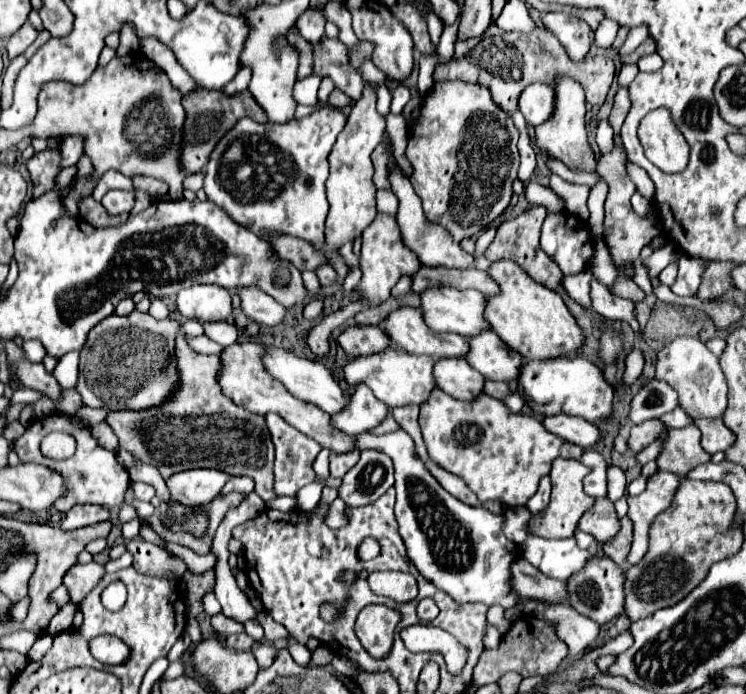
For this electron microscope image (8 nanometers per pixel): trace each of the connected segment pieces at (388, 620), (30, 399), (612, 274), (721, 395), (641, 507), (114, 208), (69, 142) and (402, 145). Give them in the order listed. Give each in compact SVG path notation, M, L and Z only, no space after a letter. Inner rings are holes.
M366 605L360 611L354 631L362 647L374 659L386 659L386 655L390 655L396 625L400 623L400 619L402 619L402 613L386 605Z
M18 387L18 391L14 391L14 397L12 397L12 403L16 405L34 405L38 399L42 399L44 395L40 391L30 391L26 387Z
M602 241L594 243L594 255L590 259L590 271L594 279L598 279L602 285L612 285L616 279L616 267L612 265L610 253Z
M686 337L674 339L674 343L666 343L658 351L656 361L656 379L664 379L678 393L680 407L692 417L722 417L726 409L726 379L722 375L718 357L712 355L700 339Z
M658 471L648 479L646 489L638 497L628 497L628 517L634 523L632 549L628 555L628 565L638 563L648 549L648 527L658 513L670 507L674 491L678 487L678 477L668 471Z
M112 189L102 197L102 205L110 215L122 215L130 213L134 207L134 189L122 191L122 189Z
M70 135L62 141L60 145L62 151L62 167L74 165L82 155L84 155L84 143L82 143L82 135Z
M389 113L385 117L386 133L392 141L393 155L396 162L404 170L405 175L409 178L412 174L412 167L406 159L405 151L408 143L407 126L402 115Z

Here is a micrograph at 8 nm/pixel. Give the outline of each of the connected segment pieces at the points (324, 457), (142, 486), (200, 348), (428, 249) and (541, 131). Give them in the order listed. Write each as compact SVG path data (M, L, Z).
M323 448L322 451L316 455L316 459L312 461L314 473L320 475L320 477L324 477L324 479L328 477L328 455L331 455L331 453L331 451L326 451L326 449Z
M132 483L134 489L134 497L140 501L150 501L154 497L154 487L146 485L146 483Z
M206 335L196 337L196 339L190 339L188 343L190 343L190 347L192 347L194 351L198 351L198 353L212 353L212 355L220 355L220 353L224 351L224 347L222 347L222 345L214 343L214 341L212 341L212 339L208 339Z
M393 168L389 171L388 179L391 184L391 190L399 200L398 212L398 225L400 225L400 231L402 231L402 239L408 247L414 249L414 253L418 255L420 263L422 265L428 265L428 267L438 267L438 265L444 265L444 267L470 267L472 265L472 255L468 255L460 243L456 243L452 239L452 235L438 227L438 225L432 225L425 215L422 208L421 199L416 195L410 180L404 175L402 169Z
M558 75L554 81L554 115L536 127L536 145L550 153L552 157L564 161L572 169L586 169L586 171L597 172L597 160L594 159L594 153L588 145L586 139L586 103L584 103L584 91L582 85L570 77Z

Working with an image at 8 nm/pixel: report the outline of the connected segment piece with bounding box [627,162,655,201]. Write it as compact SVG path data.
M627 162L627 171L636 190L649 201L652 200L655 188L646 171L631 162Z

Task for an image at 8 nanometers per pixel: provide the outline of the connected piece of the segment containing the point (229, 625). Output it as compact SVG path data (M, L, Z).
M218 613L216 619L212 619L212 627L214 627L214 631L216 631L218 635L222 635L222 637L226 637L226 635L230 635L230 633L240 633L240 631L244 631L244 629L242 629L242 623L226 617L224 613Z

